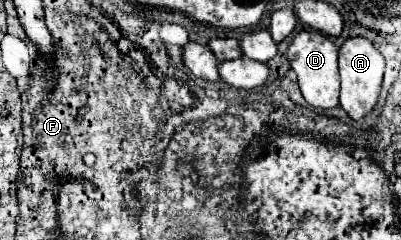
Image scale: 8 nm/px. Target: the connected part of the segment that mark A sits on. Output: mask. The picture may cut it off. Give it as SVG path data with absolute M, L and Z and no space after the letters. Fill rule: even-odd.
M352 37L346 39L346 43L340 47L340 107L354 119L360 121L368 113L374 111L380 89L382 89L382 75L384 75L384 57L382 53L364 37Z

